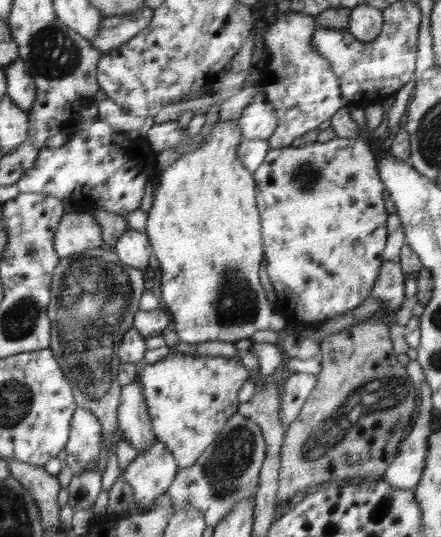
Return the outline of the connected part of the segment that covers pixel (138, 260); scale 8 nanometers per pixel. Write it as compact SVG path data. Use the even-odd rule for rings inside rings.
M129 228L119 236L114 252L124 264L146 271L153 249L145 232Z

